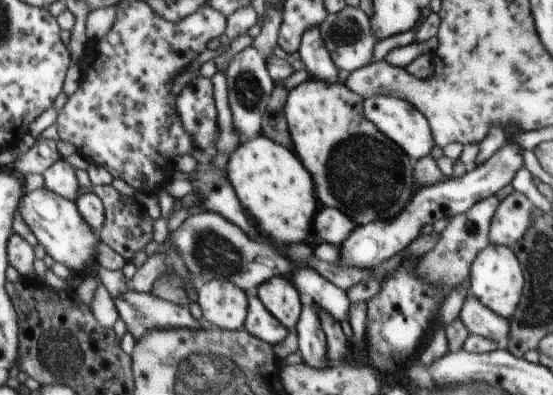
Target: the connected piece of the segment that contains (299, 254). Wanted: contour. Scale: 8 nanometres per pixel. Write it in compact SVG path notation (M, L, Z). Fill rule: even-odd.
M296 243L296 246L288 246L288 256L299 264L299 268L290 276L291 282L297 288L299 294L308 294L313 302L328 311L340 324L345 318L349 320L349 308L347 292L330 284L323 276L309 267L310 248L305 244ZM308 258L308 260L306 260Z

